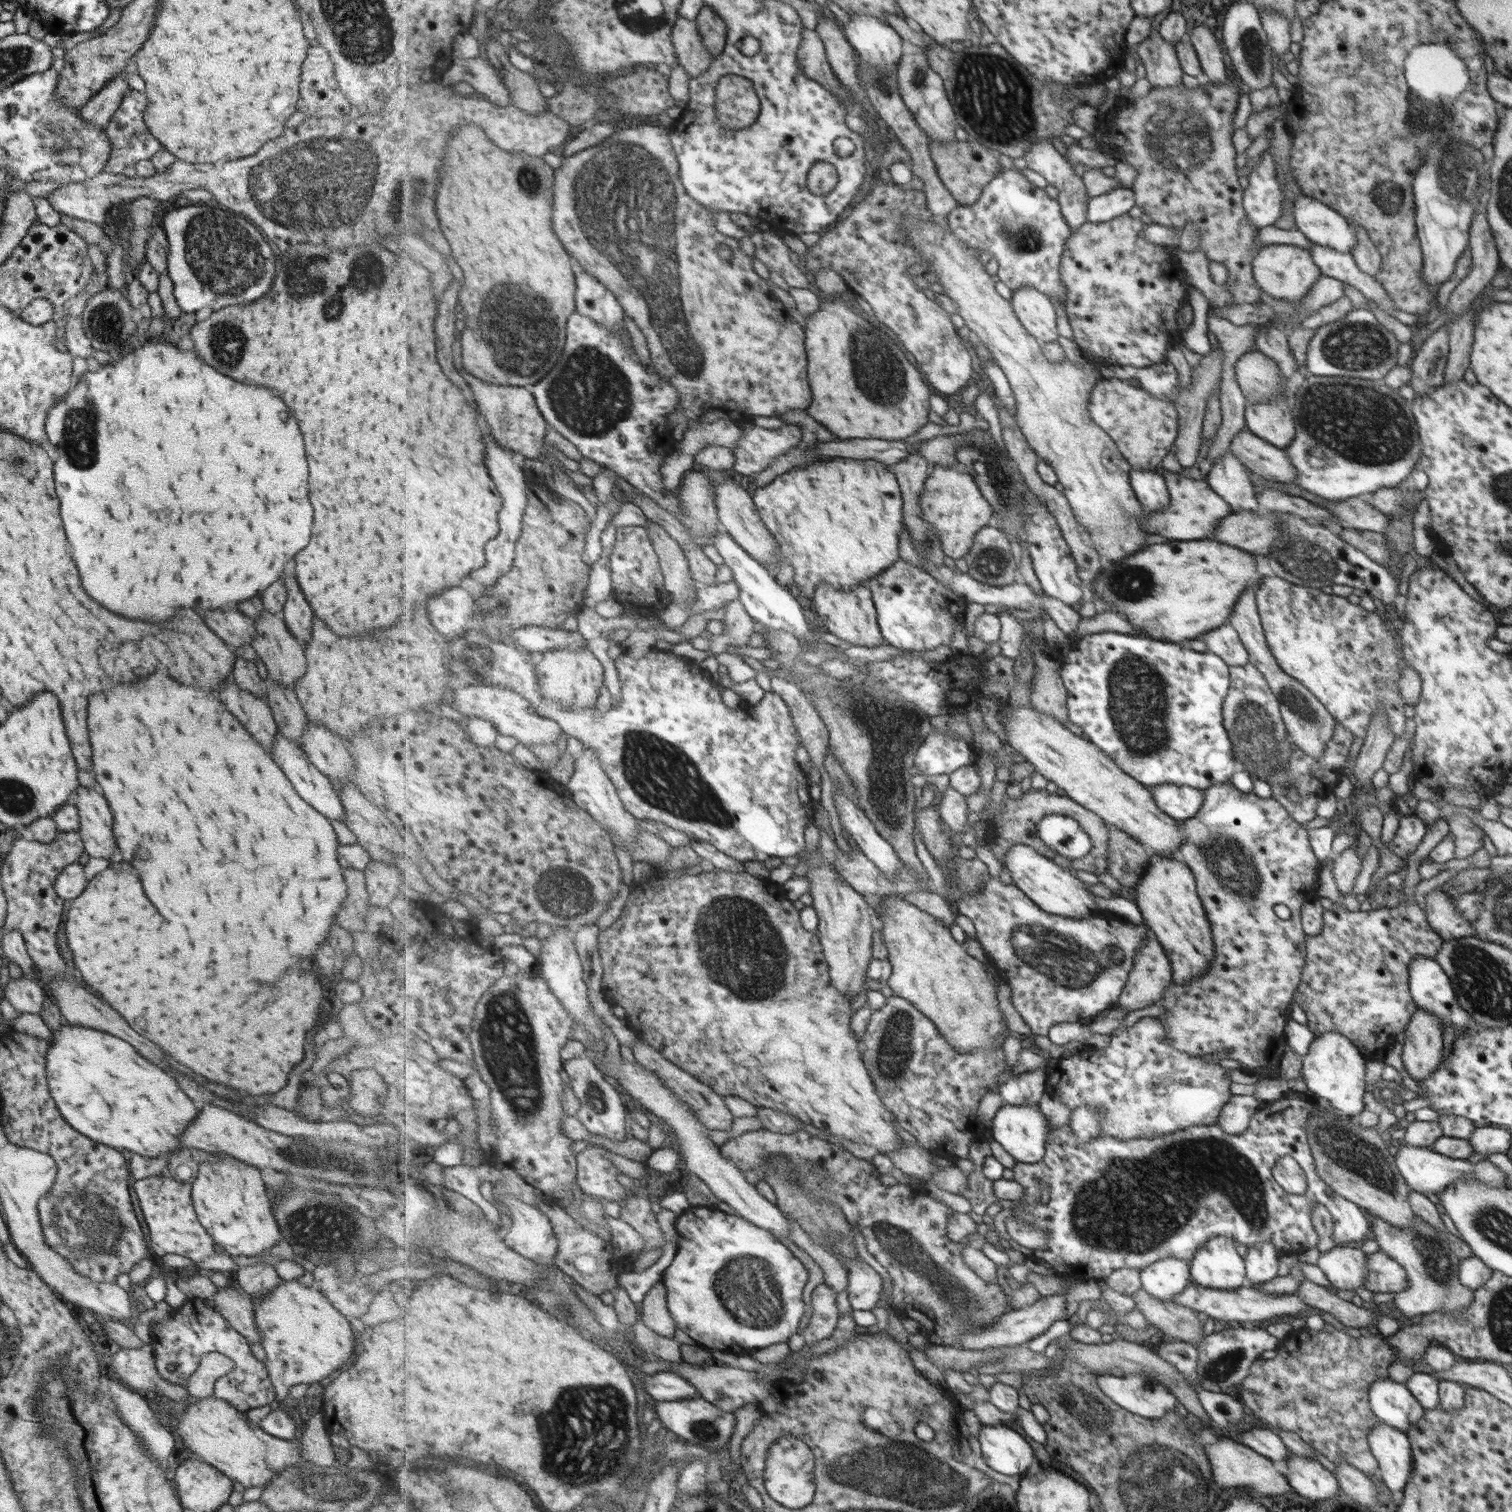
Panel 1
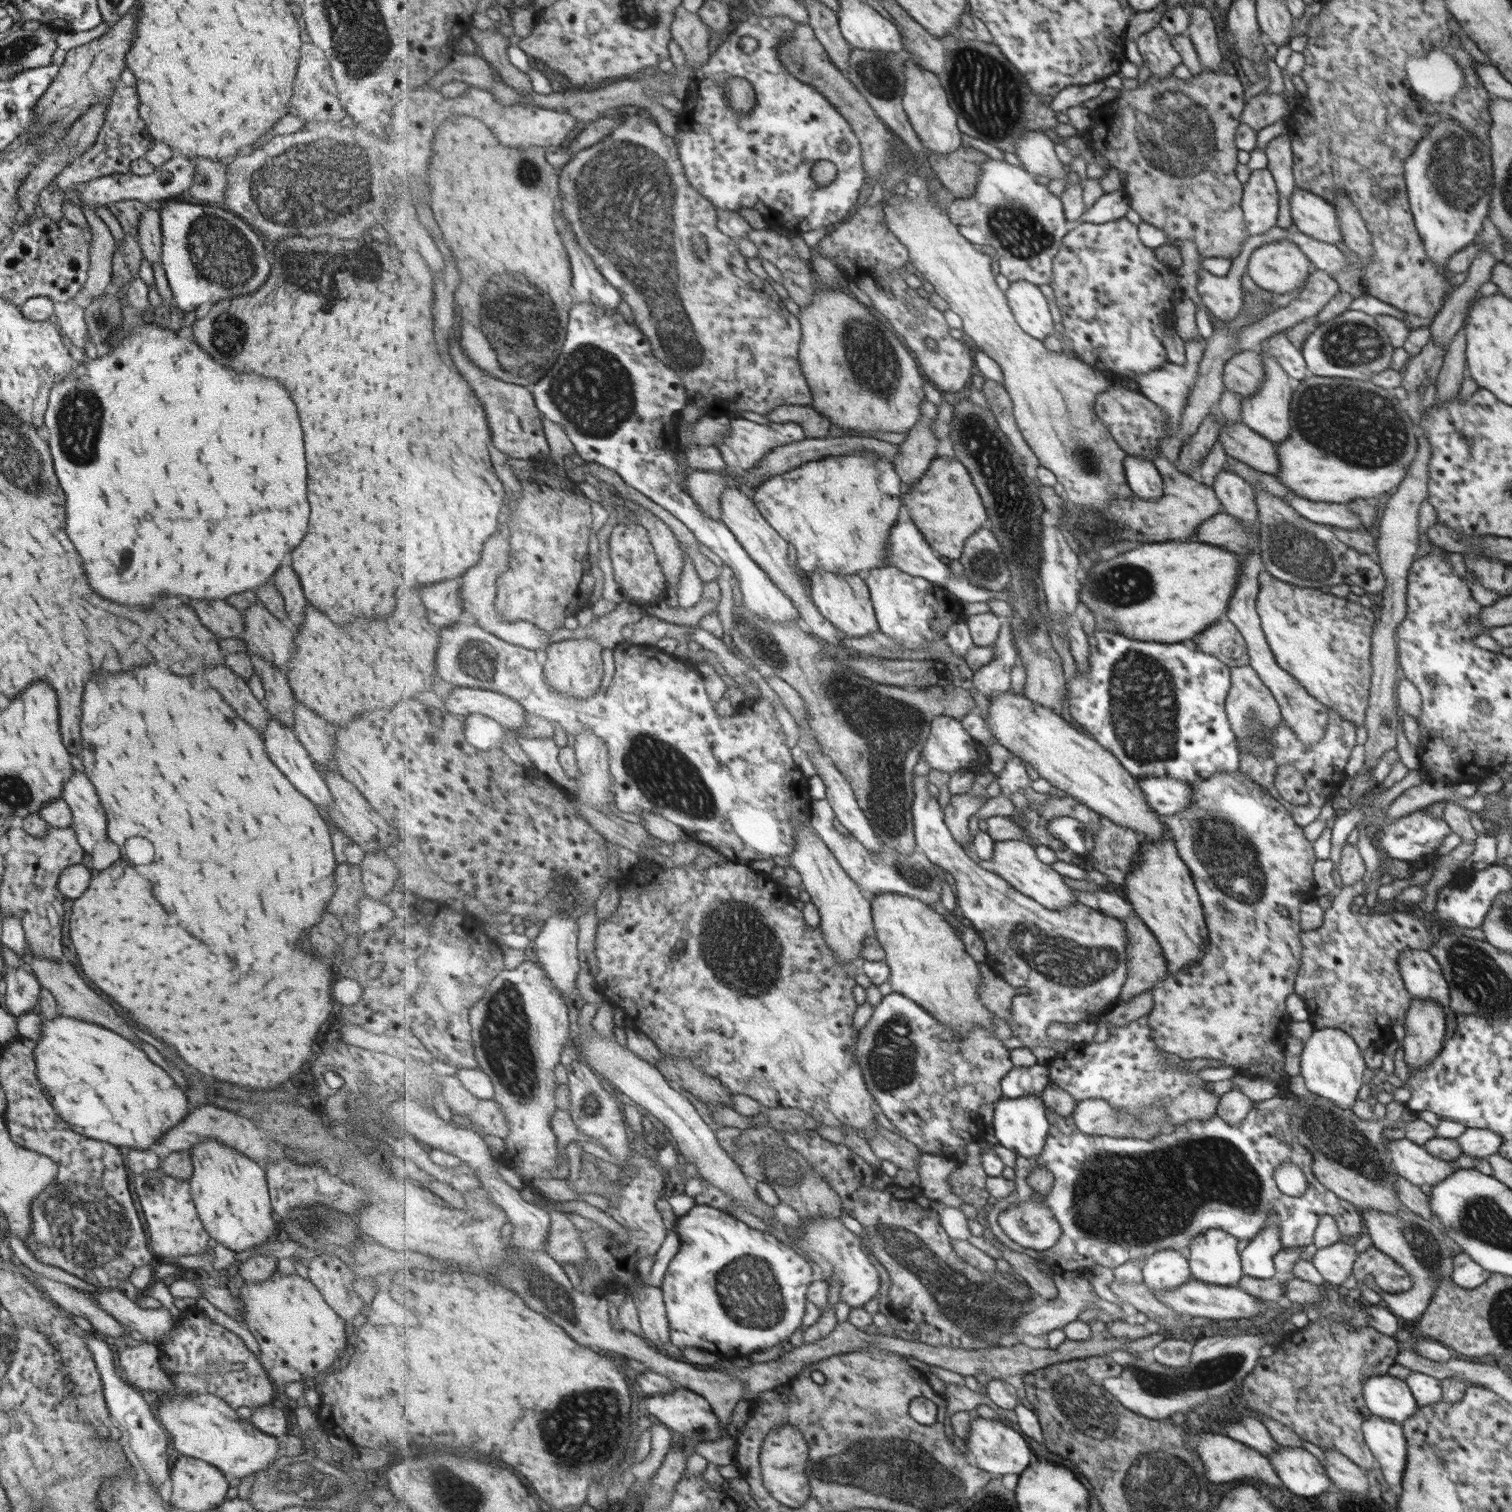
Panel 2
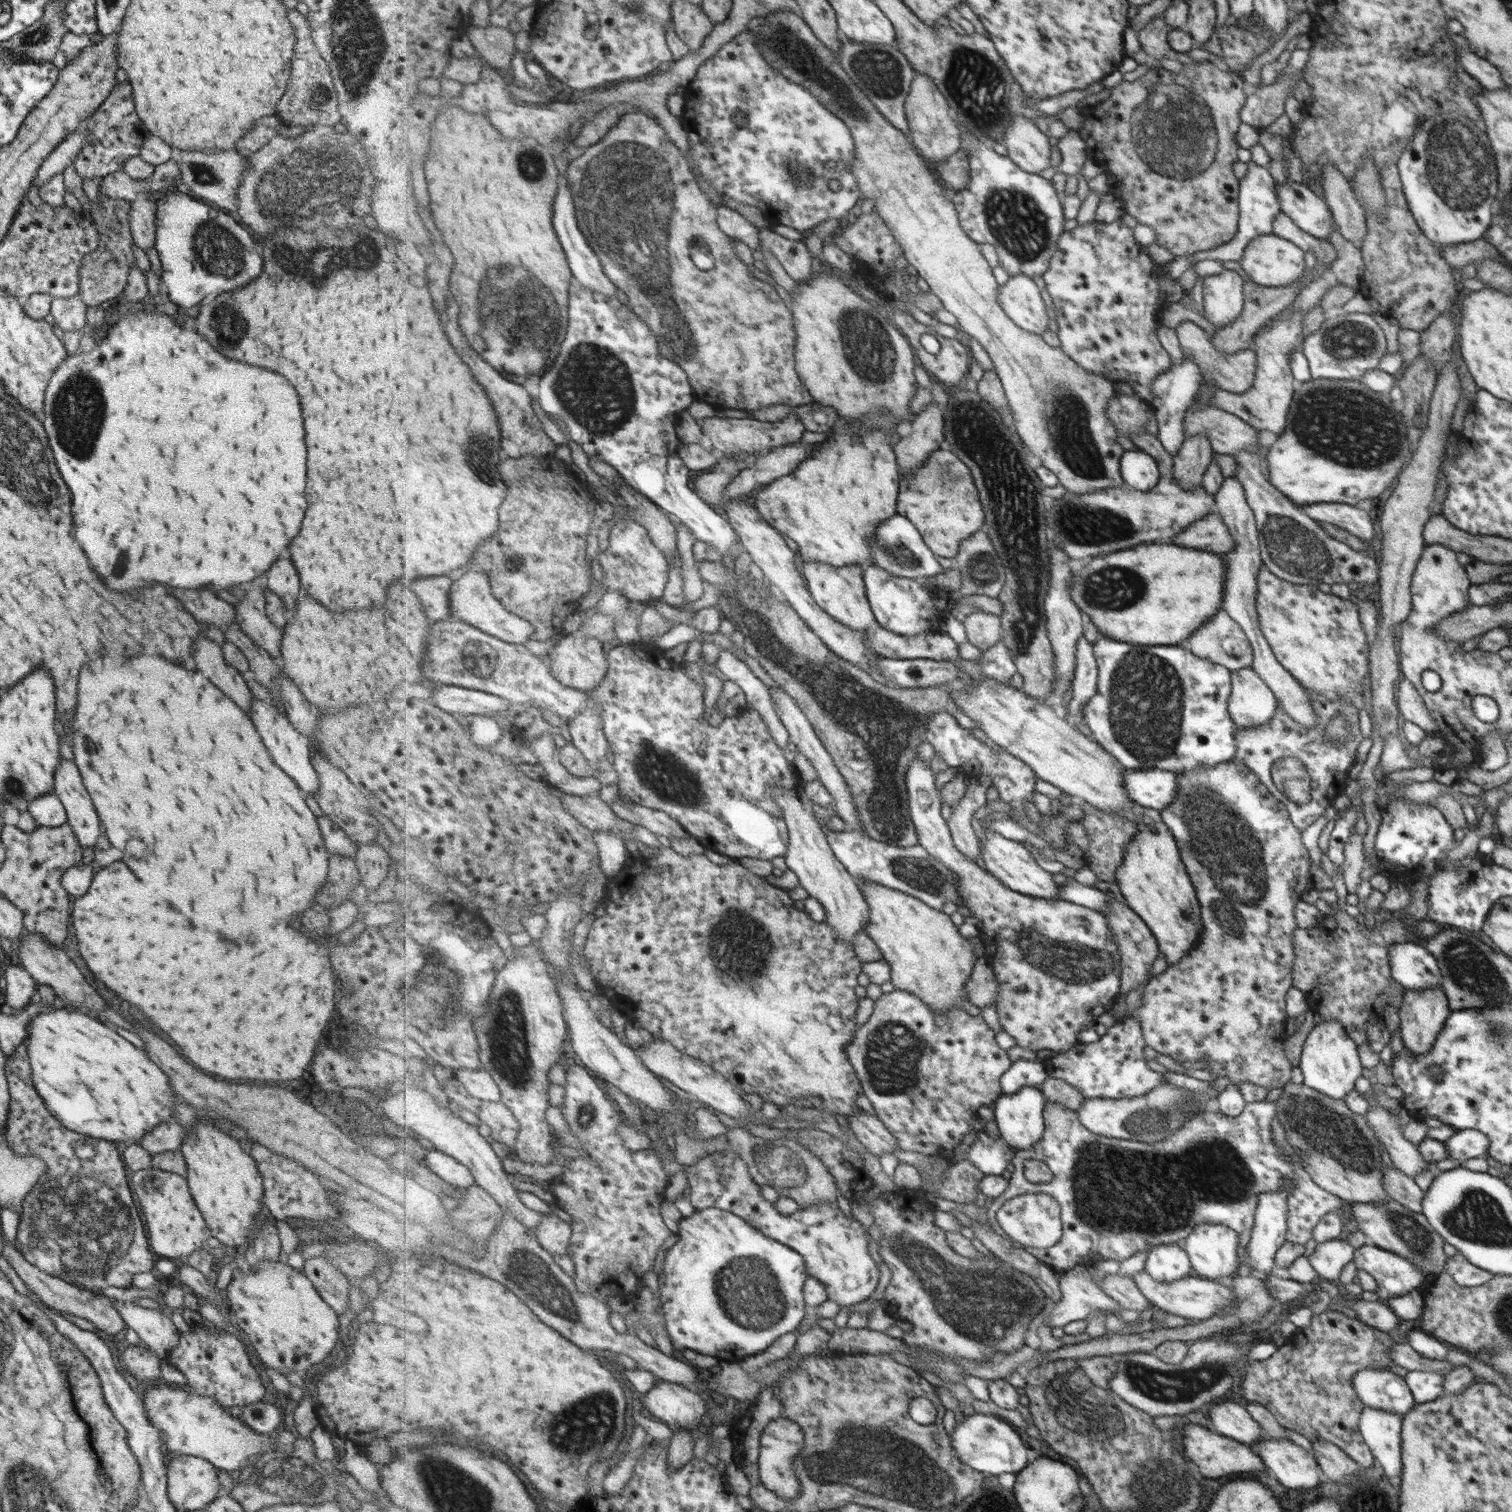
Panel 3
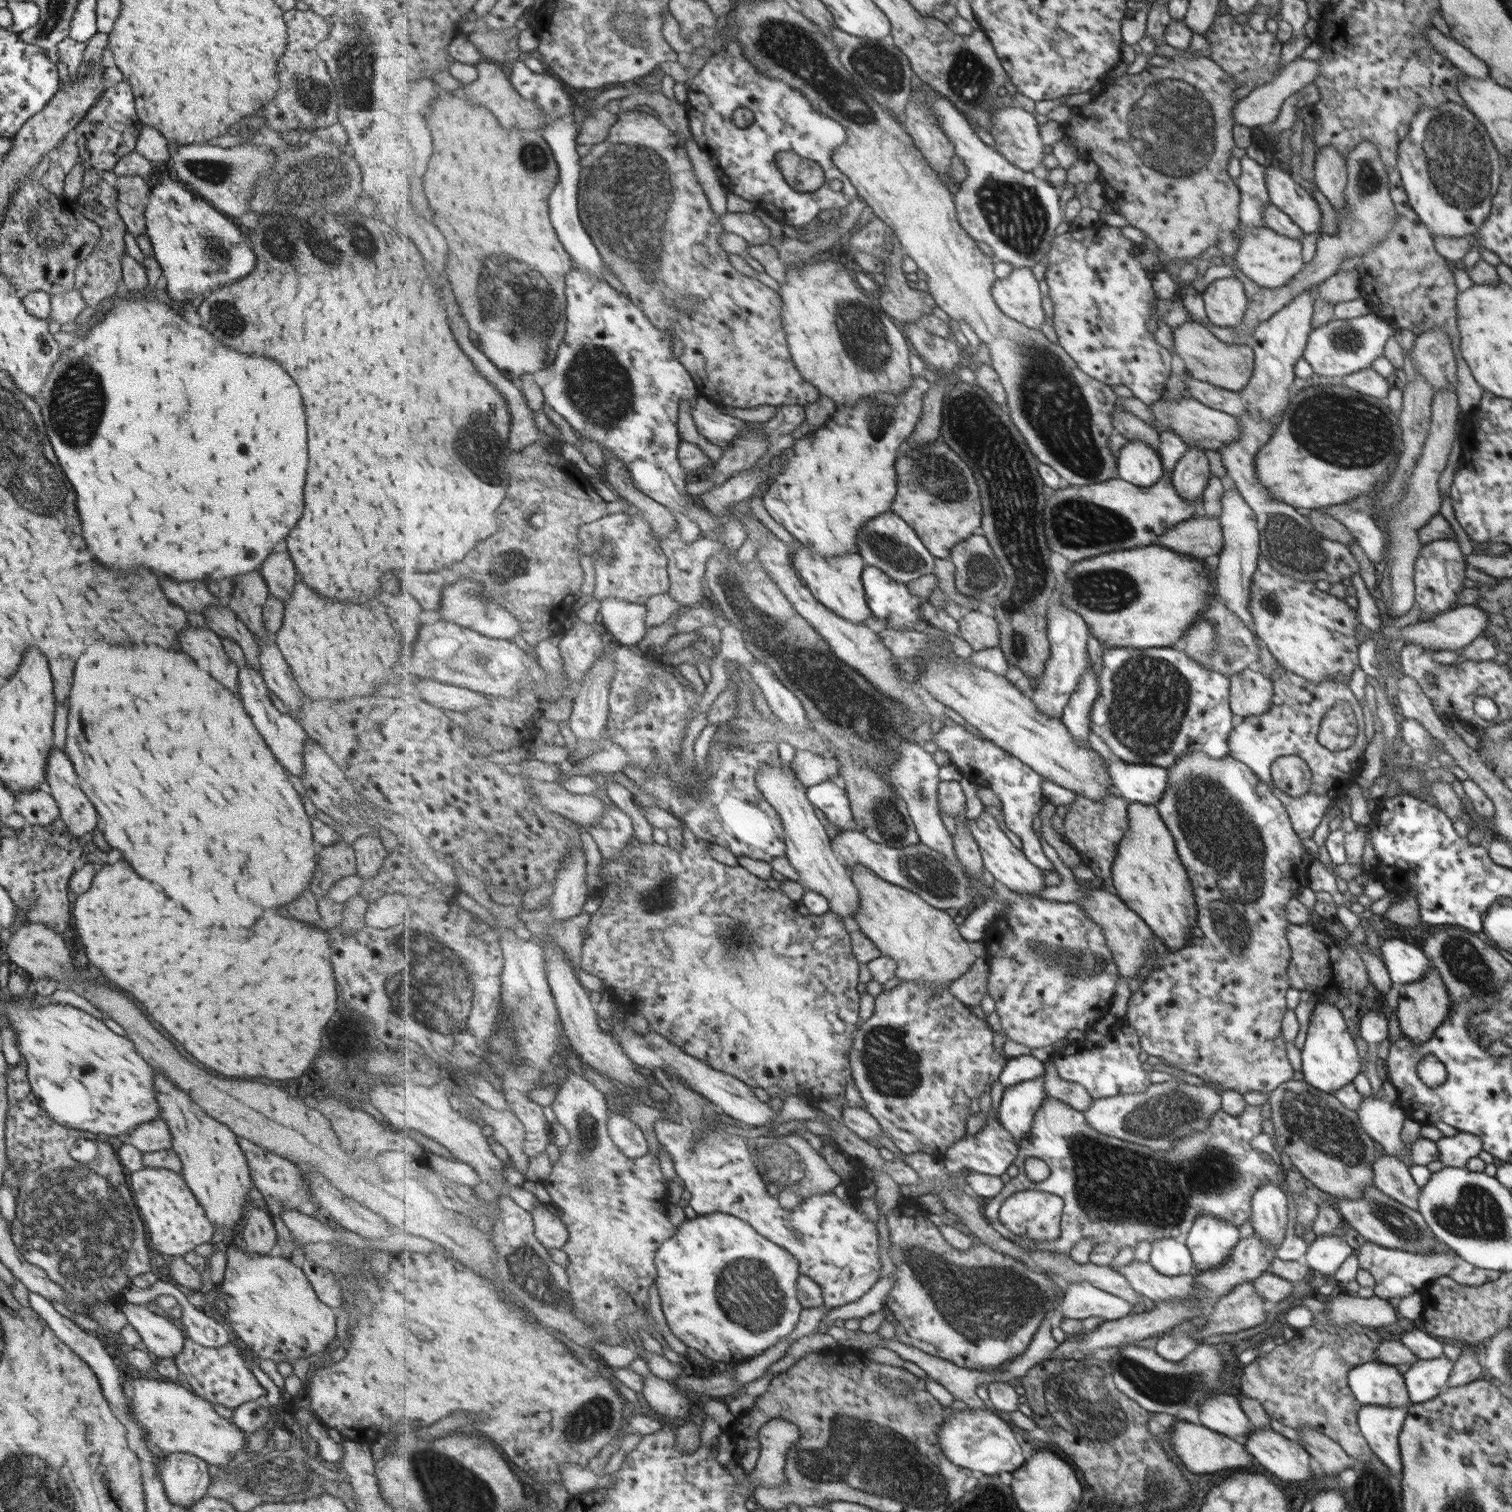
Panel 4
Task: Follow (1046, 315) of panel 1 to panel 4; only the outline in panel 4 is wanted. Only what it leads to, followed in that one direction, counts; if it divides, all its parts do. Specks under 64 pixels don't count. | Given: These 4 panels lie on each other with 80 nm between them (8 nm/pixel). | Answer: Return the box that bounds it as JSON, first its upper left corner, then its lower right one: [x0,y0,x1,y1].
[992,268,1045,329]

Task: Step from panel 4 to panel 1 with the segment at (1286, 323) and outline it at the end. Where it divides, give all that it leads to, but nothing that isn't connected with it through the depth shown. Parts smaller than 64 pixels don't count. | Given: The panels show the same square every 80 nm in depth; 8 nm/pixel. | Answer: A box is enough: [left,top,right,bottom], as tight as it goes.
[1244,399,1296,450]

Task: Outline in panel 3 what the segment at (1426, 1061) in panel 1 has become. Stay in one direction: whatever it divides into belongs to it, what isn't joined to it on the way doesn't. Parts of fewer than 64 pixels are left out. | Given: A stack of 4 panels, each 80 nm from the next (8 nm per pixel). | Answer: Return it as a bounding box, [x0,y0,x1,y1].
[1398,987,1447,1056]

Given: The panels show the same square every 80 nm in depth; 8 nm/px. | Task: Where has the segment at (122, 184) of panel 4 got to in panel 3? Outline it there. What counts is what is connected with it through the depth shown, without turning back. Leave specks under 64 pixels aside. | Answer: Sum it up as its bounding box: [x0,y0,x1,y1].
[126,195,154,252]

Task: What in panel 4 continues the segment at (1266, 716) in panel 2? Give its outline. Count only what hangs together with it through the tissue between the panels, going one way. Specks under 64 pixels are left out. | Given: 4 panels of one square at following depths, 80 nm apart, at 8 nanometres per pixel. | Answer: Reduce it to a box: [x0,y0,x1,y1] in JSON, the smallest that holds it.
[1228,667,1272,718]

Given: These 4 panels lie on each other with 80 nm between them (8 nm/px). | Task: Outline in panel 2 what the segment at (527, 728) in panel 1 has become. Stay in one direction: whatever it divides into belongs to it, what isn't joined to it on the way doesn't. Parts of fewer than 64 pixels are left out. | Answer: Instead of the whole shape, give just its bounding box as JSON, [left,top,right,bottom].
[461,687,525,732]

